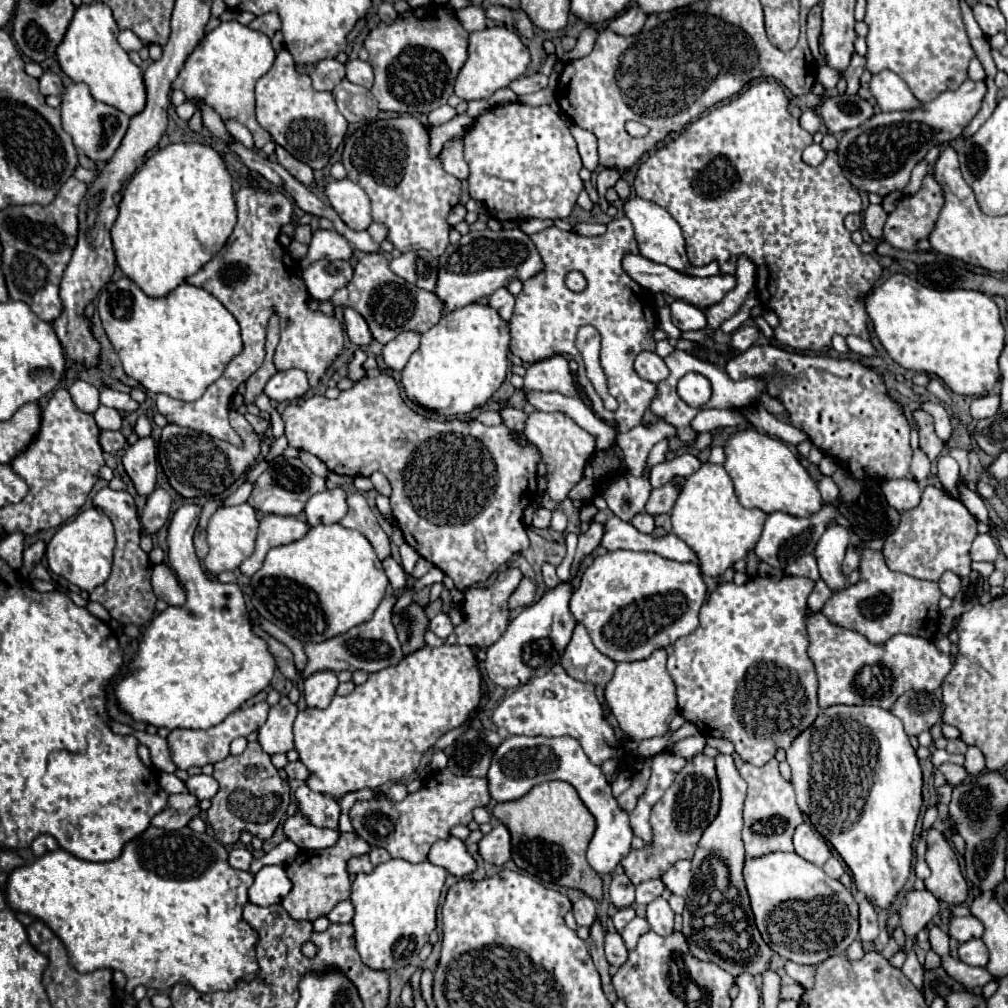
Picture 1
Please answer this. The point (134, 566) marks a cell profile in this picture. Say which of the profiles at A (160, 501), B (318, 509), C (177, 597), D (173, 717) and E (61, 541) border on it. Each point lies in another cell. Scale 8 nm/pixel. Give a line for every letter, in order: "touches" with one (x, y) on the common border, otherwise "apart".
A: touches (140, 524)
B: apart
C: touches (151, 583)
D: touches (149, 621)
E: touches (114, 545)

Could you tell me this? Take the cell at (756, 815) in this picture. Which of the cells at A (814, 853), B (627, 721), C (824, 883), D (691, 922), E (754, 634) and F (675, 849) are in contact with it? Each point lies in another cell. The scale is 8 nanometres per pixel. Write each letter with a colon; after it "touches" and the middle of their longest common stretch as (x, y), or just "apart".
A: touches (792, 836)
B: apart
C: touches (769, 853)
D: touches (742, 811)
E: touches (758, 766)
F: apart

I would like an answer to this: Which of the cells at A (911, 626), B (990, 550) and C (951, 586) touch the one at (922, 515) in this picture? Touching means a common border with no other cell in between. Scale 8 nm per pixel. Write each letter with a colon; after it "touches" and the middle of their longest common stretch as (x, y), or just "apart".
A: touches (904, 572)
B: touches (971, 547)
C: touches (951, 572)

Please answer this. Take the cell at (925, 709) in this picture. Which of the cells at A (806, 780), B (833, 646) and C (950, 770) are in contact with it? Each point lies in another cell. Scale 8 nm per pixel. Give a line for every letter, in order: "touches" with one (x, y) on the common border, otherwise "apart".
A: touches (901, 722)
B: touches (912, 690)
C: apart

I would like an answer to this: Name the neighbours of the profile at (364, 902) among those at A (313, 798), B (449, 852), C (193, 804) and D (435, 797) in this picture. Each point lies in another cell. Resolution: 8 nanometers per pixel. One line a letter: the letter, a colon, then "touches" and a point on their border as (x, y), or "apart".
A: apart
B: touches (438, 865)
C: apart
D: touches (408, 860)

